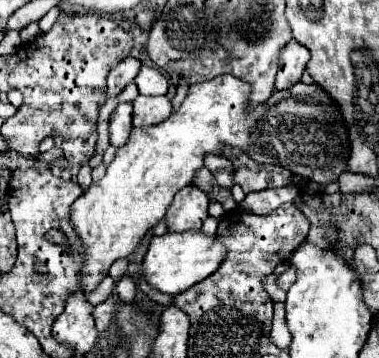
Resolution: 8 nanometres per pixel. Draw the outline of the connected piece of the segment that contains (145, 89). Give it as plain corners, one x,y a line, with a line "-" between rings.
143,65
135,77
135,85
139,87
141,95
165,95
169,89
169,79
163,71

